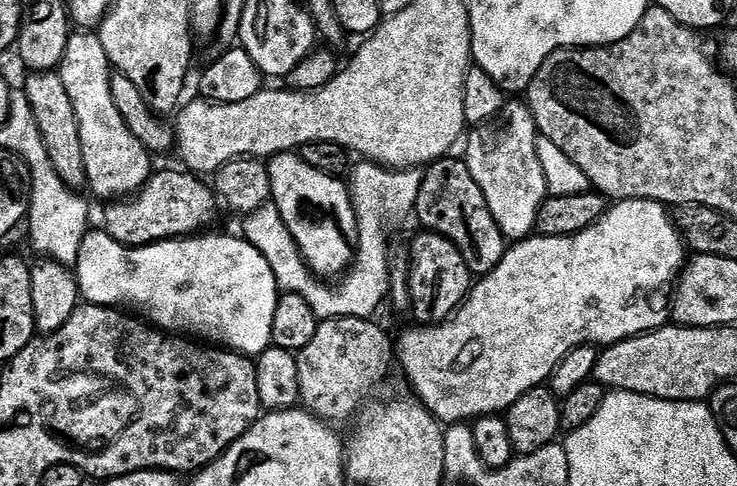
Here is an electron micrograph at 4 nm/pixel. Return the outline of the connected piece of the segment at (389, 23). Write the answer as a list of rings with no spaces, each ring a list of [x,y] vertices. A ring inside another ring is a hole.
[[[411,5],[397,16],[387,17],[363,42],[348,69],[337,71],[330,83],[314,92],[262,90],[254,98],[246,98],[246,102],[218,104],[196,98],[193,104],[185,103],[174,120],[174,148],[177,153],[180,151],[180,160],[185,164],[181,165],[192,174],[215,174],[232,160],[271,158],[280,152],[299,150],[310,142],[341,144],[355,155],[357,152],[357,157],[393,170],[416,170],[421,167],[419,164],[428,166],[445,159],[466,132],[465,76],[436,76],[440,84],[436,84],[436,92],[428,92],[428,76],[424,76],[424,60],[428,56],[416,48],[416,8]]]

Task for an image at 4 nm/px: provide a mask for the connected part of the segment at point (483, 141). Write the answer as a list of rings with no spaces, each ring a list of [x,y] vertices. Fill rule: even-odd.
[[[524,102],[509,103],[507,116],[508,125],[501,132],[491,132],[491,127],[484,126],[467,133],[466,159],[470,174],[474,174],[474,182],[478,182],[486,198],[486,206],[490,206],[490,214],[494,214],[494,222],[498,222],[505,241],[519,242],[527,240],[537,231],[540,209],[544,207],[550,193],[542,162],[538,162],[538,129],[532,109]]]

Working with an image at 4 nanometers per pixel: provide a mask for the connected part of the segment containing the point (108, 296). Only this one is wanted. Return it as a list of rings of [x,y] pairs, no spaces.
[[[96,230],[89,231],[82,242],[82,250],[74,265],[76,285],[80,288],[81,297],[90,304],[101,304],[107,308],[131,310],[133,313],[143,317],[147,323],[169,334],[195,338],[197,341],[207,342],[212,346],[226,348],[229,352],[238,352],[241,356],[259,358],[268,348],[273,347],[274,310],[278,306],[282,295],[274,278],[274,270],[270,270],[270,262],[266,262],[266,258],[262,258],[262,254],[258,254],[258,250],[254,250],[254,246],[250,246],[250,242],[239,235],[236,235],[237,237],[208,235],[212,234],[193,234],[187,238],[160,240],[157,244],[144,244],[140,248],[130,248],[128,245],[120,244],[114,238],[110,238],[108,233],[103,230],[97,230],[97,232]]]

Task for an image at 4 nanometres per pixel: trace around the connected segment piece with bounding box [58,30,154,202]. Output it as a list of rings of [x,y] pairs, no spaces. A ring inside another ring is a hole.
[[[76,30],[69,35],[66,54],[60,63],[58,75],[62,78],[62,86],[66,86],[66,94],[70,94],[70,102],[74,102],[74,114],[80,131],[78,160],[81,165],[84,163],[84,176],[88,179],[93,194],[101,196],[104,202],[116,202],[121,198],[128,198],[139,193],[154,175],[153,157],[148,149],[142,146],[142,142],[138,142],[138,138],[134,138],[134,134],[126,126],[122,114],[118,112],[118,106],[114,104],[113,66],[108,61],[106,50],[102,50],[102,42],[95,31]]]

